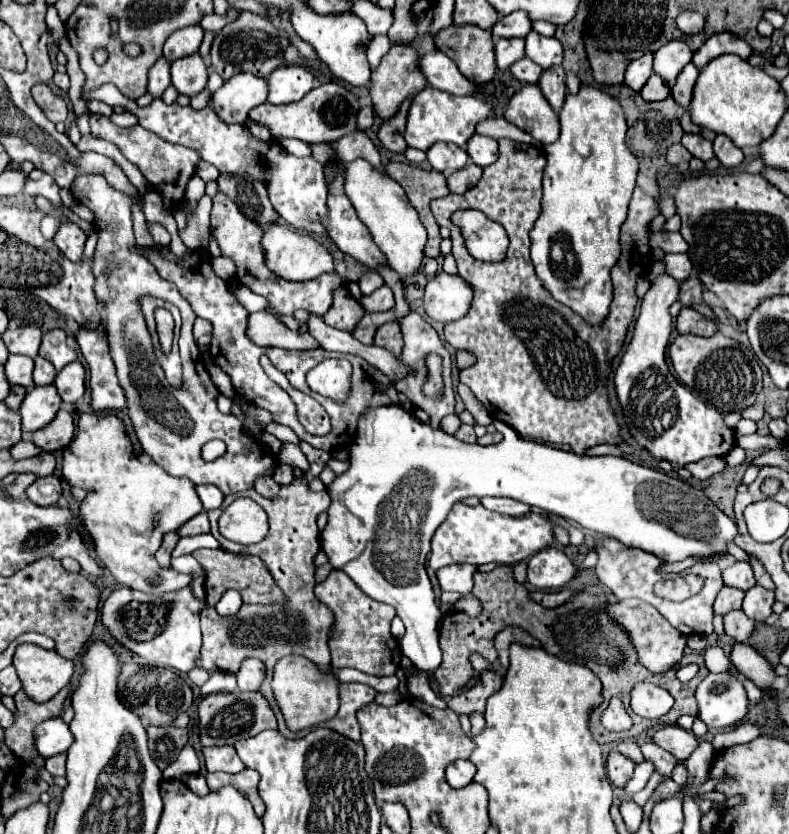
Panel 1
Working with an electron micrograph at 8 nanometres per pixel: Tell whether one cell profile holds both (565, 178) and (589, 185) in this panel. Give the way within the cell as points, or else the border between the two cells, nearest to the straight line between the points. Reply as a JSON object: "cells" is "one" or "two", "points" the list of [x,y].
{"cells":"one","points":[[576,183]]}

